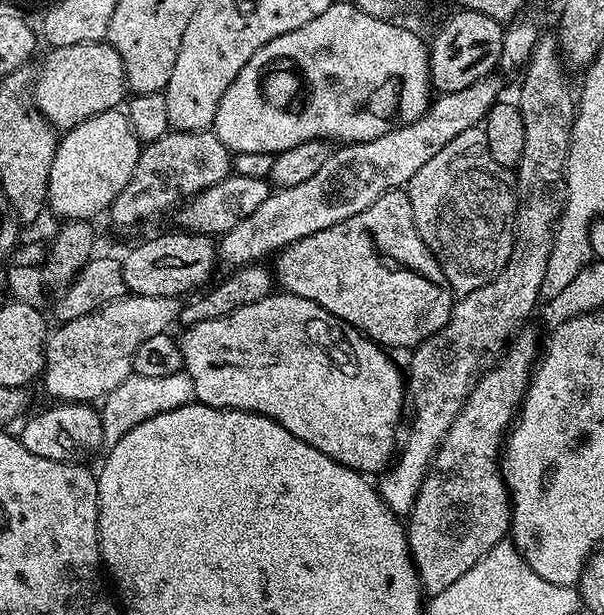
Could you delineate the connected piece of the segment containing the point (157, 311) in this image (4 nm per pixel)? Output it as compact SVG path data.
M138 293L100 305L86 317L71 319L52 330L45 346L45 389L61 403L97 403L130 375L135 347L151 335L169 333L180 318L182 302L175 297Z

